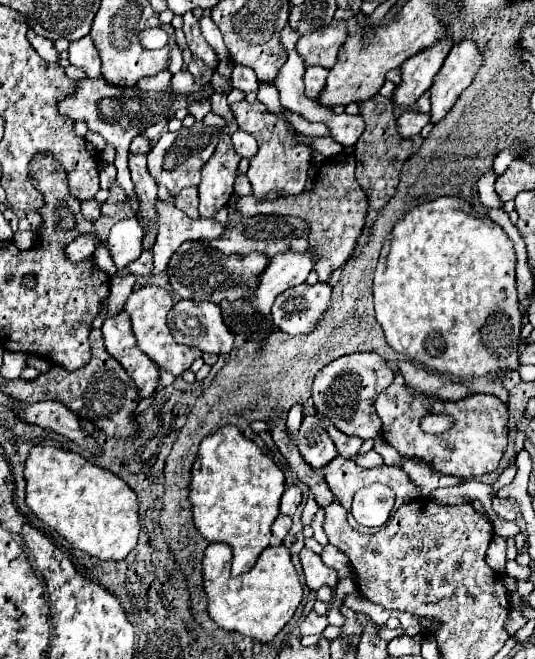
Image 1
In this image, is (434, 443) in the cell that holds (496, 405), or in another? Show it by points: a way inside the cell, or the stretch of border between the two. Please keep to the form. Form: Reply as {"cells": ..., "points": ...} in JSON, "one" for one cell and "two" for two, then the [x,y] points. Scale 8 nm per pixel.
{"cells":"one","points":[[485,416]]}

